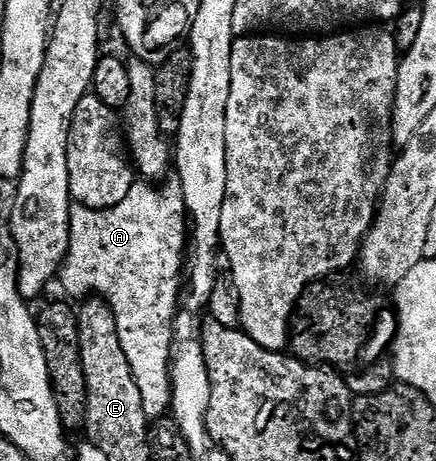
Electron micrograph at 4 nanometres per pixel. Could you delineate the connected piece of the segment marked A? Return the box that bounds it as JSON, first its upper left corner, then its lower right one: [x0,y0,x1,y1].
[60,178,188,421]

